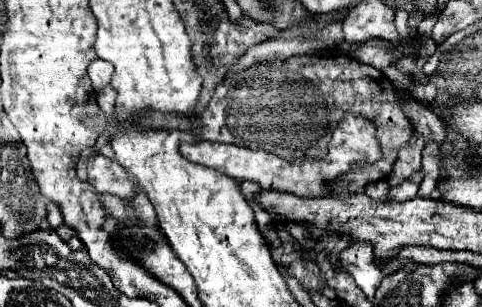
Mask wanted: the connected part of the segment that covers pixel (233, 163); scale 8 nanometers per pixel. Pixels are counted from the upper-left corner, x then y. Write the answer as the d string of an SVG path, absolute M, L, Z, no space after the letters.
M347 113L343 121L333 131L333 139L329 143L329 153L323 161L285 161L277 155L263 153L263 151L251 151L247 147L237 145L223 145L223 143L211 143L211 141L195 141L195 143L181 143L179 153L199 165L207 165L211 169L217 169L233 179L247 179L259 183L263 189L273 191L285 191L299 197L325 197L329 191L325 189L325 183L335 179L337 175L353 169L359 163L371 163L381 157L381 145L377 141L377 125L361 115Z

